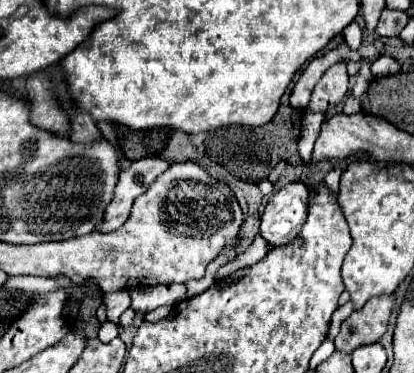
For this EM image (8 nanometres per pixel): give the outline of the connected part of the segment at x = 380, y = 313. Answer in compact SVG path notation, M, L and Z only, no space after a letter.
M391 296L371 298L361 310L355 310L343 324L341 332L335 338L335 348L351 354L363 344L375 344L387 330L387 322L395 308Z

